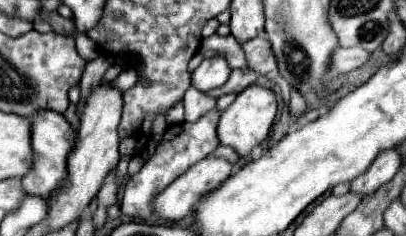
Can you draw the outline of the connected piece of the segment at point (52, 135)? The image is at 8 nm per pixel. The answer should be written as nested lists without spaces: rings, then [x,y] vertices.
[[[39,109],[39,113],[29,117],[31,121],[31,149],[33,149],[33,165],[27,171],[27,175],[23,175],[23,189],[29,195],[37,195],[37,197],[49,197],[59,183],[65,177],[65,159],[67,153],[73,147],[75,141],[75,131],[71,129],[71,125],[65,121],[65,117],[61,113],[55,111],[47,111],[47,109]]]

